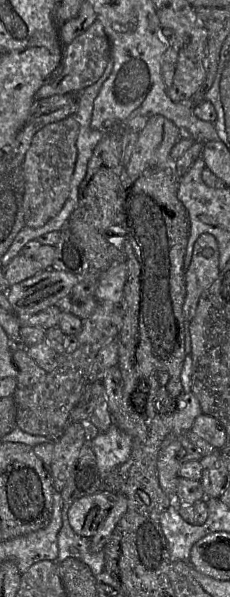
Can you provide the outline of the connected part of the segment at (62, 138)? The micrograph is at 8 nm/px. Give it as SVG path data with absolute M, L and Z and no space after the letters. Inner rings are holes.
M74 115L49 123L37 131L31 141L21 167L24 173L23 199L25 226L40 228L63 208L69 194L75 168L79 123Z

